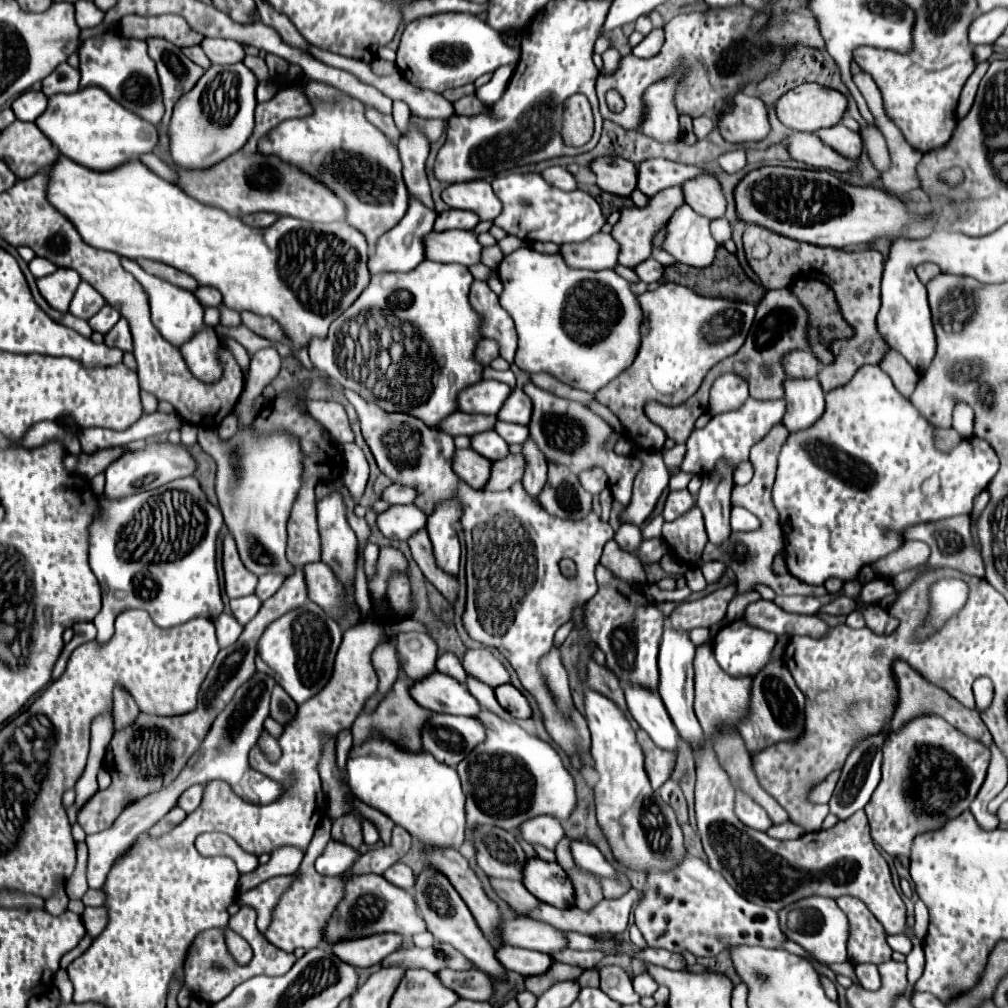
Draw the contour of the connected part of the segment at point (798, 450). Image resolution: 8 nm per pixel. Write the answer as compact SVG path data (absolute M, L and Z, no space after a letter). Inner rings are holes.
M864 365L864 367L860 367L856 371L856 375L850 379L850 383L826 393L826 411L824 411L824 415L814 425L790 433L788 439L784 441L782 449L780 449L776 483L774 483L774 505L776 505L778 513L780 513L780 525L782 525L782 531L784 531L788 571L794 577L798 577L800 581L810 583L810 585L822 585L828 577L838 577L842 581L854 579L864 565L870 565L870 563L878 561L880 557L884 557L886 553L898 549L898 545L902 545L902 541L904 541L902 533L904 533L906 527L916 525L916 523L940 521L940 519L948 519L948 517L962 515L962 513L968 515L972 511L974 497L980 491L986 489L986 485L990 483L990 479L994 477L996 471L998 471L998 457L996 457L994 449L986 441L982 441L978 437L964 439L958 447L954 447L948 453L938 451L936 445L934 445L934 437L932 437L932 425L914 409L914 405L910 401L906 401L894 389L890 377L878 365Z

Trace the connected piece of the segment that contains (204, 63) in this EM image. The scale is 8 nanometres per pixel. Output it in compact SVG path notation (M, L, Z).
M186 47L186 49L182 49L184 51L184 55L188 57L188 59L192 59L196 65L200 65L202 69L208 69L210 67L210 59L206 57L206 53L200 49L200 47Z

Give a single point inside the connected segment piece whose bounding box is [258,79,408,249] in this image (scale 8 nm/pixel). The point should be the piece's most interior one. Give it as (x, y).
(336, 145)

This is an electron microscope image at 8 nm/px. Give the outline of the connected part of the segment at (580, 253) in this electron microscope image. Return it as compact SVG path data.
M596 233L584 243L560 245L560 255L574 269L612 269L618 263L618 243L606 233Z

